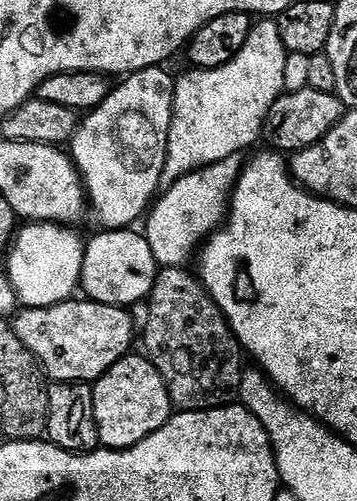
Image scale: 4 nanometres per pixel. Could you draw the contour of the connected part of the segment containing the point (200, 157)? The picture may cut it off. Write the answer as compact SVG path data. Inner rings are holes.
M258 20L250 27L244 48L236 52L228 64L215 70L191 69L191 74L179 77L174 84L174 107L170 131L166 141L166 163L162 173L162 186L170 187L176 180L225 158L241 155L241 150L254 146L262 138L262 125L268 116L268 108L284 93L284 60L287 53L284 40L280 40L277 21Z

